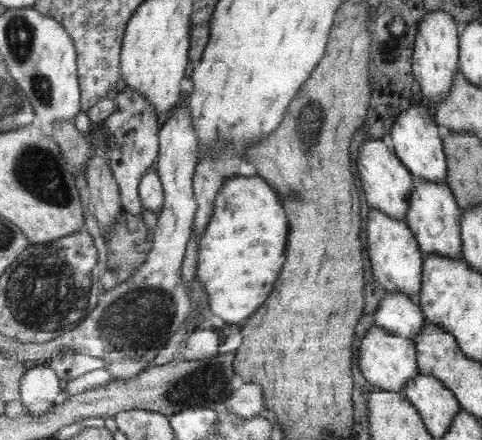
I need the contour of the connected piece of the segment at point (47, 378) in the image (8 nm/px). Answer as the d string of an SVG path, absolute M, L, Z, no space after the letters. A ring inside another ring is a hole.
M49 362L30 365L23 377L21 400L24 411L33 416L49 414L62 400L61 379Z

